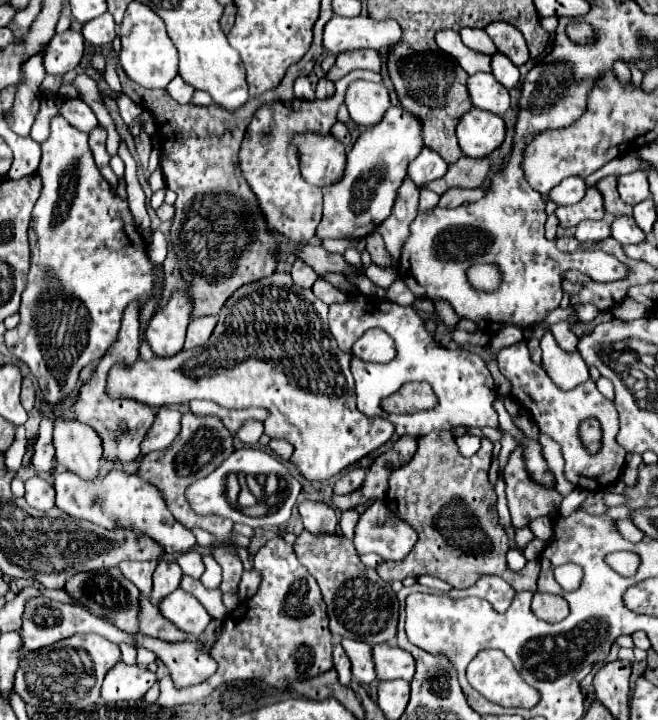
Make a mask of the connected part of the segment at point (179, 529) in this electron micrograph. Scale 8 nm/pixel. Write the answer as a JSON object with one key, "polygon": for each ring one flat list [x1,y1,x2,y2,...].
{"polygon":[[114,468,104,476,86,480,78,474,72,474,70,470,64,470,54,476,54,488,56,506,78,520,94,522,106,530,116,530,122,526,124,530,132,530,136,536,148,536,160,544,166,554,182,554,192,550,196,544,194,534,184,528,168,510,160,490,154,484,142,480,138,474,126,474,124,470]]}

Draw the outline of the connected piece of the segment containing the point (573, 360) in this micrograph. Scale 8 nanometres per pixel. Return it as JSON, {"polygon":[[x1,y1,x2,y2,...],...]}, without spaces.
{"polygon":[[548,328,540,338,540,348,542,368,560,390,572,390,588,380,588,366,580,358,580,354,578,352,568,354,566,350,560,350,558,342,552,338]]}

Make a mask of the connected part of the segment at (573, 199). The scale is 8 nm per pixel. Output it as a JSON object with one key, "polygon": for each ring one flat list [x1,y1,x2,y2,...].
{"polygon":[[572,176,572,178,562,180,558,186,554,186,548,192,548,200,552,200,556,206,568,206,568,204,580,202,584,192,586,192,584,180,578,176]]}

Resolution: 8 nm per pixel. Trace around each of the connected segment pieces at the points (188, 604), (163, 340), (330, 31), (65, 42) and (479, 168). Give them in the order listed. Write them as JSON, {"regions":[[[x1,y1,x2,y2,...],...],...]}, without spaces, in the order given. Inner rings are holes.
{"regions":[[[182,588,168,594,158,606,164,618,168,618,172,624,176,624,182,632,190,634,192,638,200,636,210,622,210,616,204,610,204,606]],[[174,290,168,302,150,318,144,332,156,356,172,356,182,350,186,328,190,324,190,314,192,298,188,298,188,290]],[[332,16,324,26,324,48,332,54,358,48,376,48,380,52,388,50,400,40,400,26,394,20,376,22,368,16]],[[68,30,64,34,56,34,48,42,48,46,42,54,46,74,64,76,66,72,74,70,82,60,82,52,84,52,82,34,78,34,74,30]],[[462,156,458,162,448,164,448,172,444,174,444,178,438,178,436,182,428,182,428,186,420,186,420,188,428,188,438,196,442,196,450,188,480,188,488,178,490,166,492,162,488,158,476,160,470,156]]]}

